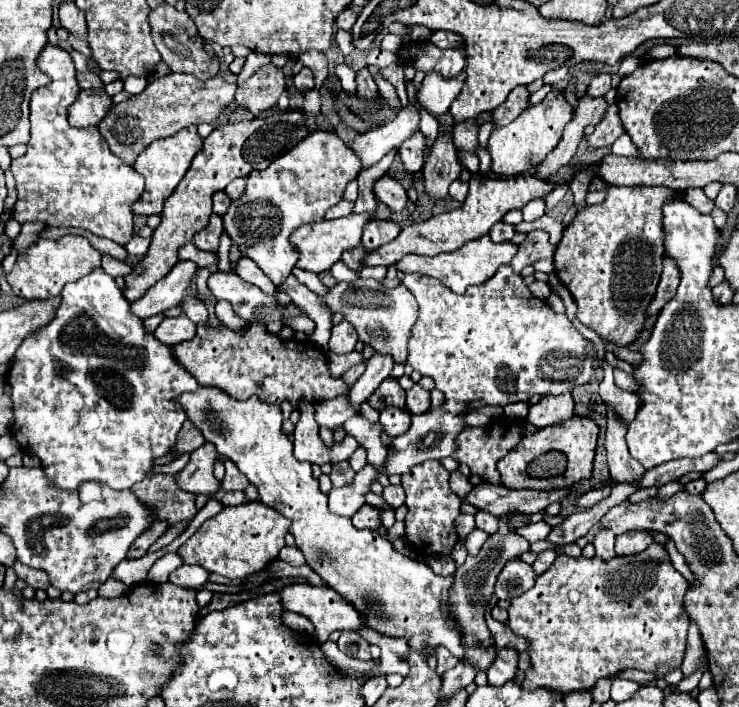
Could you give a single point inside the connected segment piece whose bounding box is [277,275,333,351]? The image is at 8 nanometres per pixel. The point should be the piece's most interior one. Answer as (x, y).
(300, 295)

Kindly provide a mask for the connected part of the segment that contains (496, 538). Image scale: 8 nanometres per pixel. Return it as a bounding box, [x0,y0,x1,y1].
[447,513,529,671]

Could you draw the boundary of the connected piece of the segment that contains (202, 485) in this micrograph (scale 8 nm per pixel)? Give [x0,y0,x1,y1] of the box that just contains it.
[177,443,221,497]

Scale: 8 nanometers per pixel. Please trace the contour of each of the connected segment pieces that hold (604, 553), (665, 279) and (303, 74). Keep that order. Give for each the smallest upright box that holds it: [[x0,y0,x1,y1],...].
[[593,529,615,561],[645,257,677,317],[293,67,315,93]]

